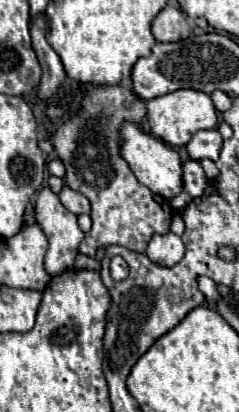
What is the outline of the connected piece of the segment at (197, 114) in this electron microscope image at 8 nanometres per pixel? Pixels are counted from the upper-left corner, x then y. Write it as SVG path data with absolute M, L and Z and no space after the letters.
M178 89L178 91L166 93L166 95L154 97L146 103L146 109L148 109L146 119L150 123L152 133L174 147L186 145L196 131L214 129L218 123L218 115L216 115L216 107L212 103L212 97L208 93L196 91L196 89Z

